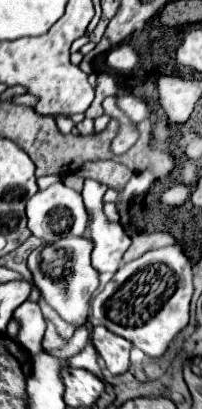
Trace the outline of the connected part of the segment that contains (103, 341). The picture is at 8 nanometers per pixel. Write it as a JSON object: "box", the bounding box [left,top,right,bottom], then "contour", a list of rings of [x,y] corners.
{"box":[92,327,132,375],"contour":[[[94,327],[92,329],[92,345],[96,347],[96,351],[100,353],[100,357],[104,359],[106,363],[106,369],[112,373],[112,375],[122,375],[128,371],[128,365],[130,365],[130,349],[132,349],[132,343],[110,333],[106,327]]]}

